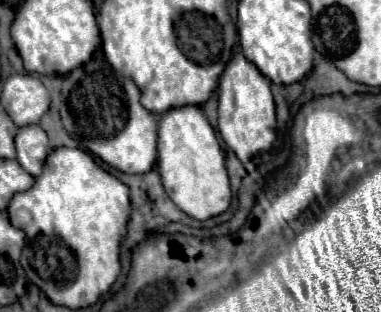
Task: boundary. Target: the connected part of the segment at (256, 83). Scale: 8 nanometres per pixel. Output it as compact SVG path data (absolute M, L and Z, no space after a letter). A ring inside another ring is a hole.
M236 54L224 74L220 76L218 90L218 130L222 140L230 150L236 152L240 162L248 162L252 154L270 150L274 142L276 128L276 112L274 98L270 92L270 80L260 74L260 70L244 58L244 54Z

